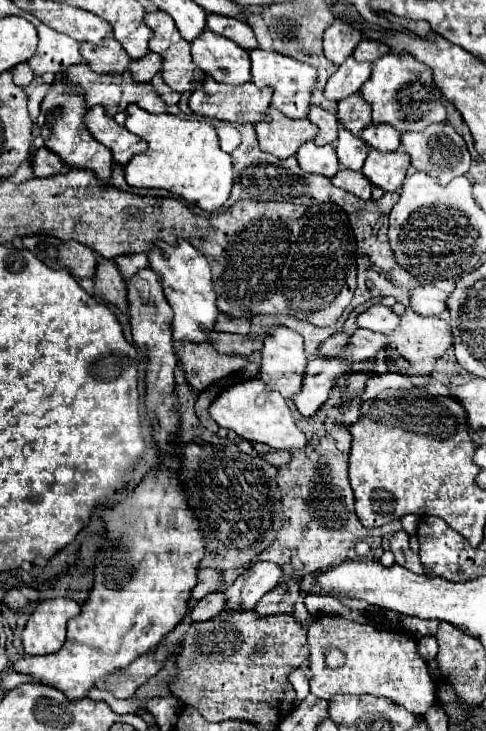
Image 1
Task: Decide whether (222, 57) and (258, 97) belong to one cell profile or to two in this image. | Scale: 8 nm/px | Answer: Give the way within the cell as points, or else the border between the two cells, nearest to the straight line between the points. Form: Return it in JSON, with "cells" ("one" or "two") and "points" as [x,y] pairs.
{"cells":"two","points":[[207,75],[210,75],[211,79],[217,80],[219,83],[229,84],[232,86],[241,86],[251,82]]}

